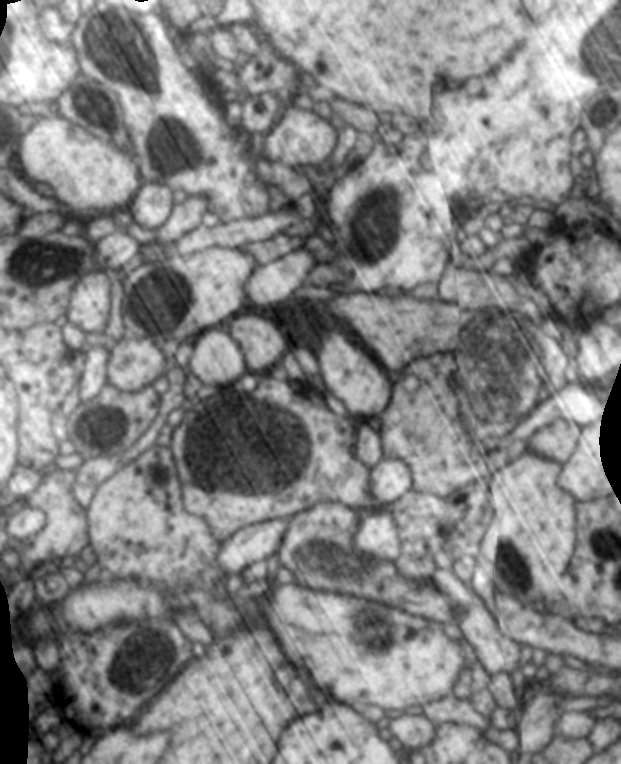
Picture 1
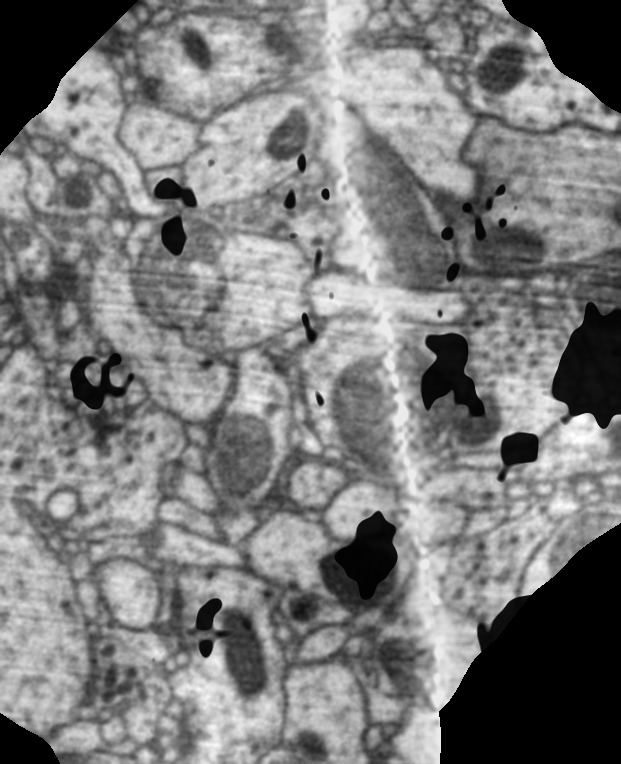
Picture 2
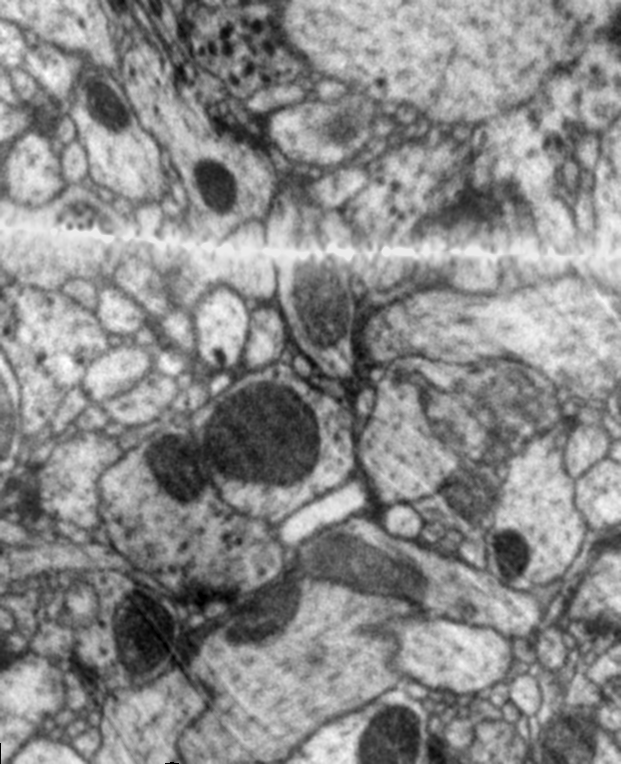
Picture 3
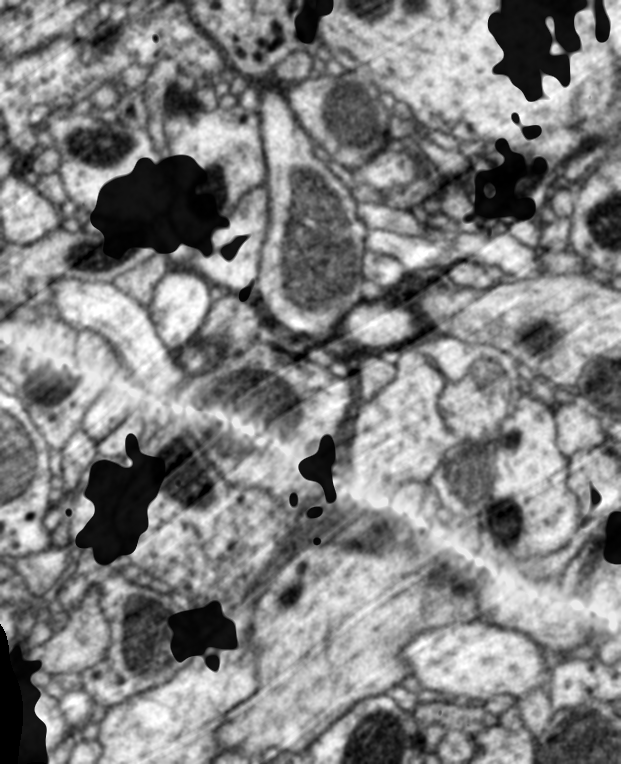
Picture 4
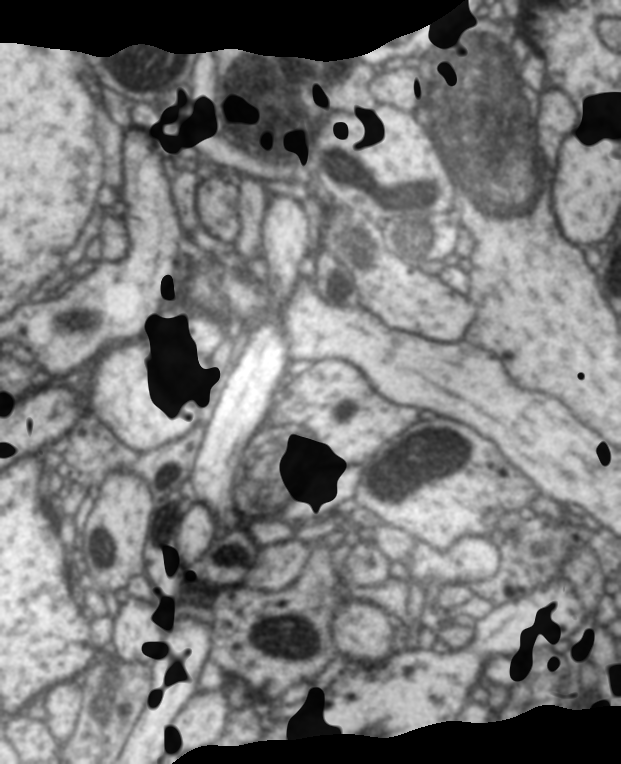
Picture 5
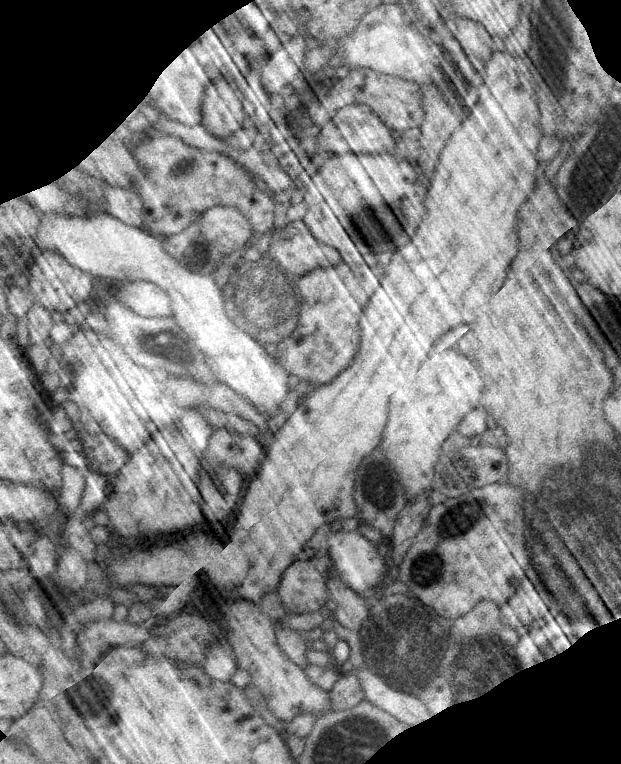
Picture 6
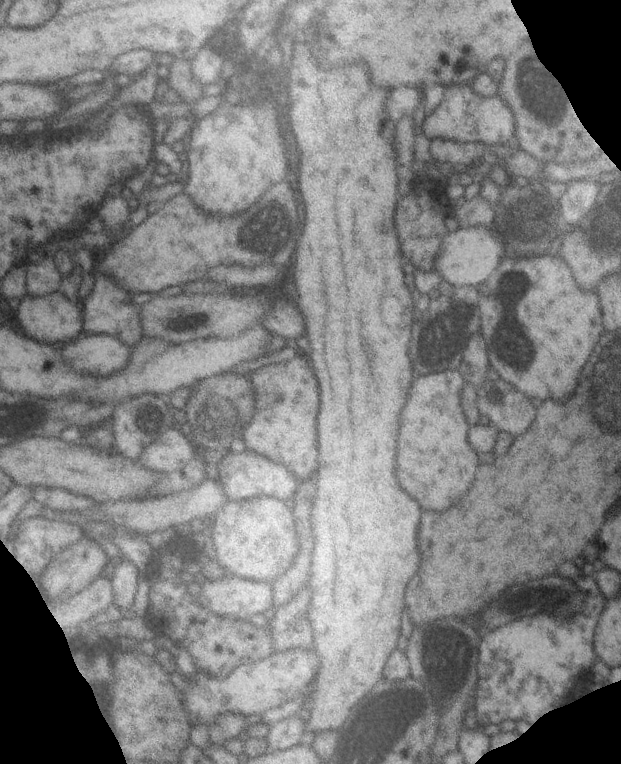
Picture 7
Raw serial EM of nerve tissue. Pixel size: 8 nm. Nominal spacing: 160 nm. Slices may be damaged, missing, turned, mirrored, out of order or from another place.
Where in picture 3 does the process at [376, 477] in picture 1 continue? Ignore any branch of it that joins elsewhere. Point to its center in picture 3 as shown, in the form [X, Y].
[335, 507]

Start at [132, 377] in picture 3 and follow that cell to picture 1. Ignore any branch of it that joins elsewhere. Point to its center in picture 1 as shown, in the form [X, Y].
[134, 364]

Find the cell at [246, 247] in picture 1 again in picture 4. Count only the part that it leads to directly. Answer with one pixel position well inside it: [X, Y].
[377, 217]

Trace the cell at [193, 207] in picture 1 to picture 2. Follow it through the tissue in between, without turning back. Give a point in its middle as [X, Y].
[303, 611]

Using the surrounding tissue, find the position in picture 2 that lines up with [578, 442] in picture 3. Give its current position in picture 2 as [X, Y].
[148, 196]

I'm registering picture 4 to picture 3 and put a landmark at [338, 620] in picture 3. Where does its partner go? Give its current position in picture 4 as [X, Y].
[337, 608]

